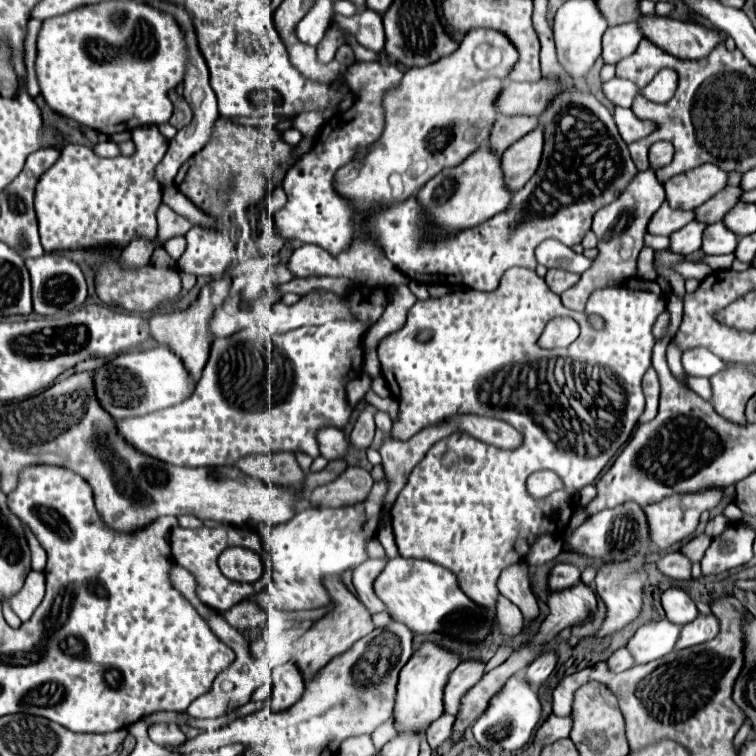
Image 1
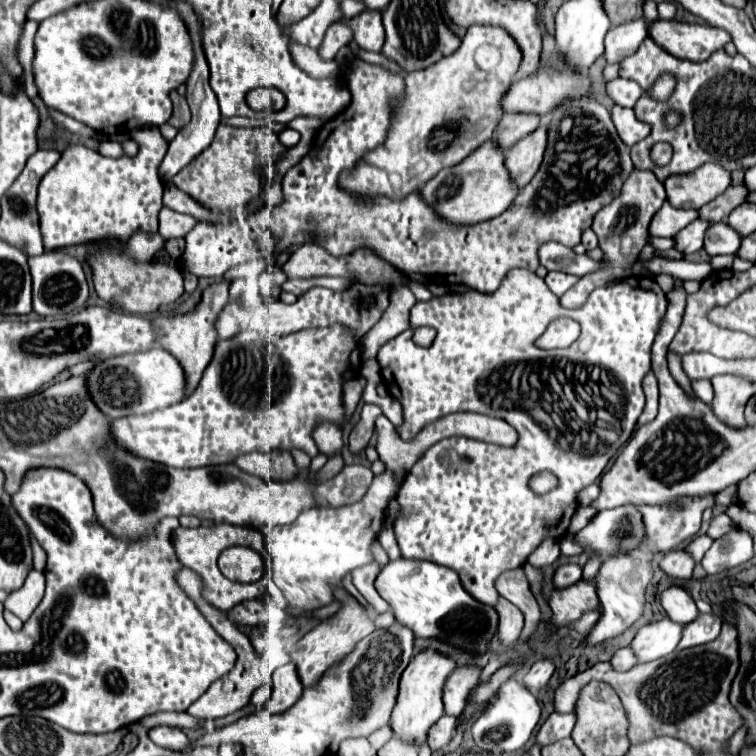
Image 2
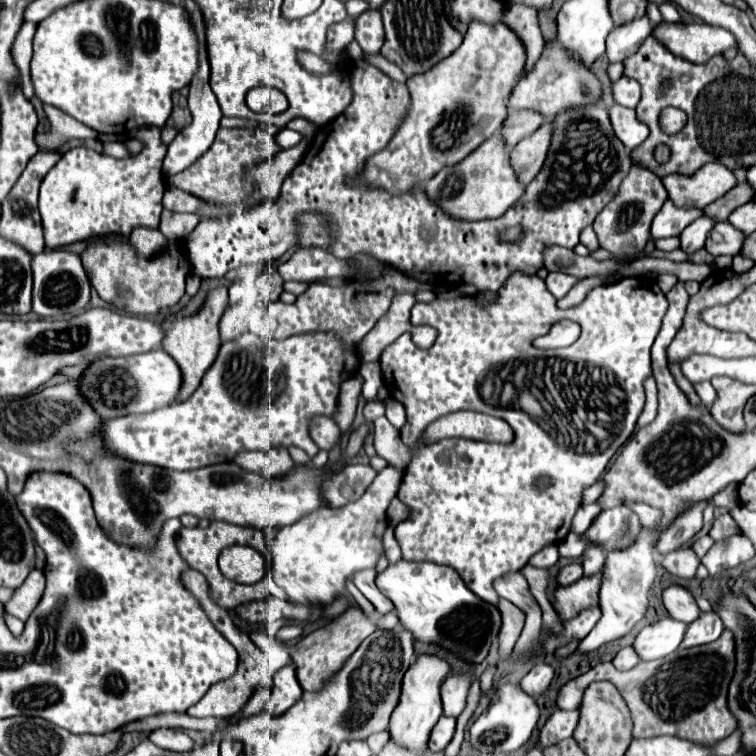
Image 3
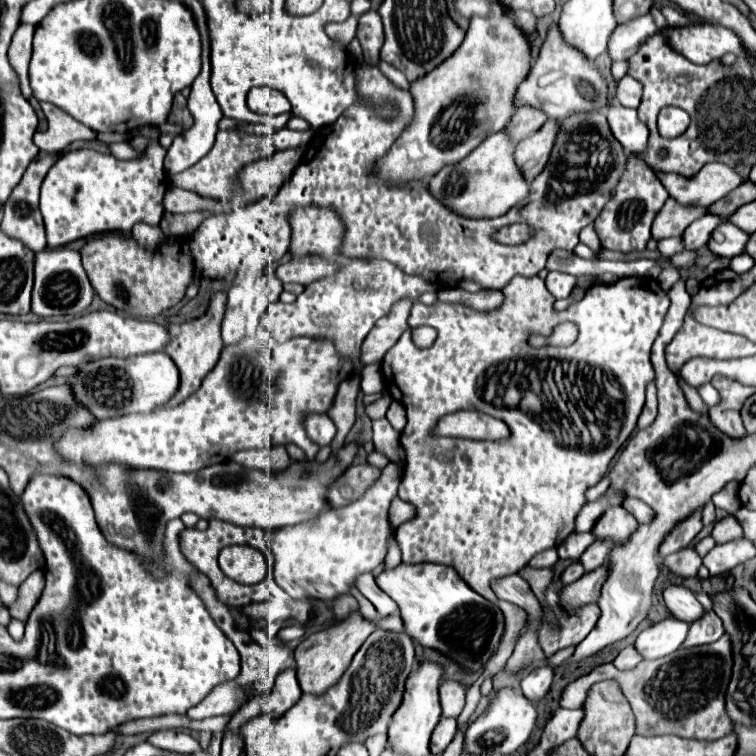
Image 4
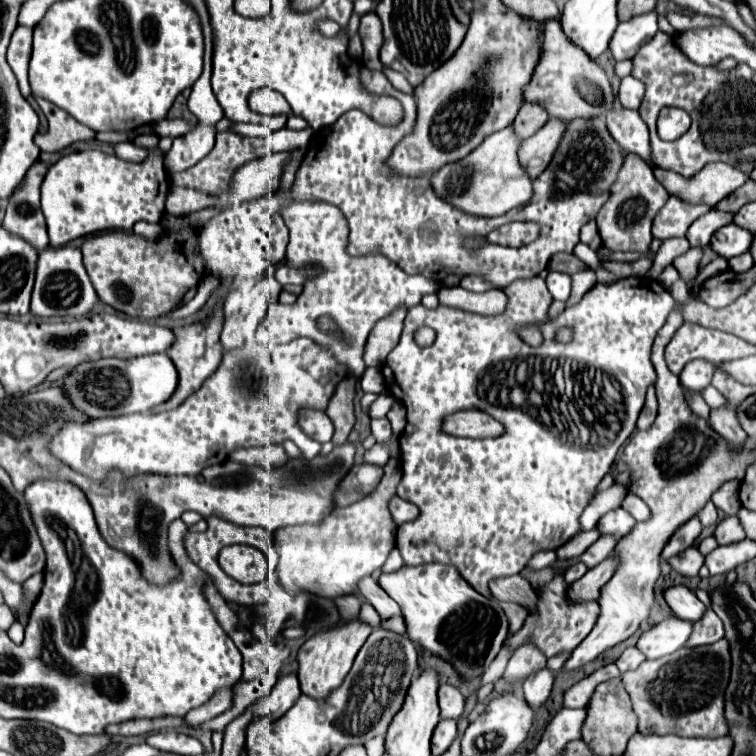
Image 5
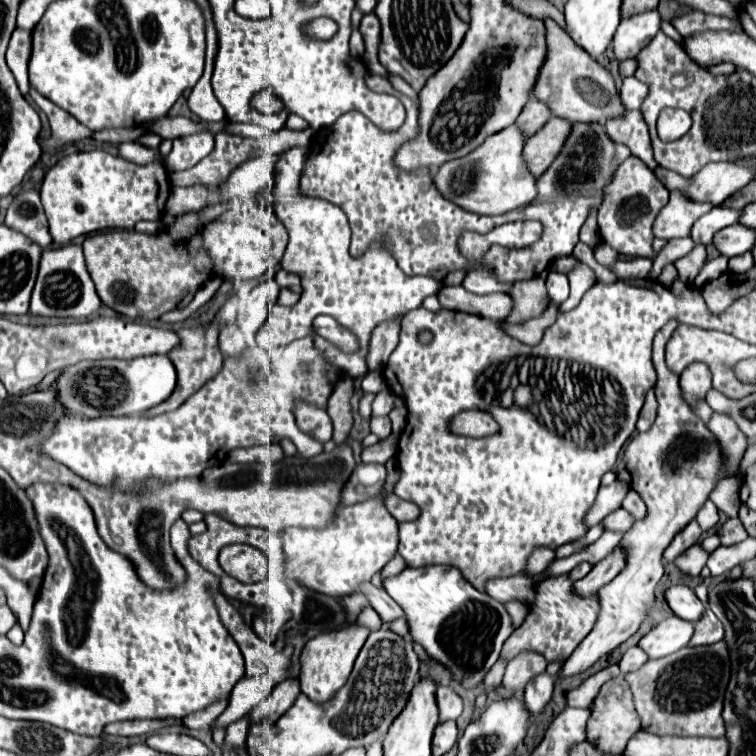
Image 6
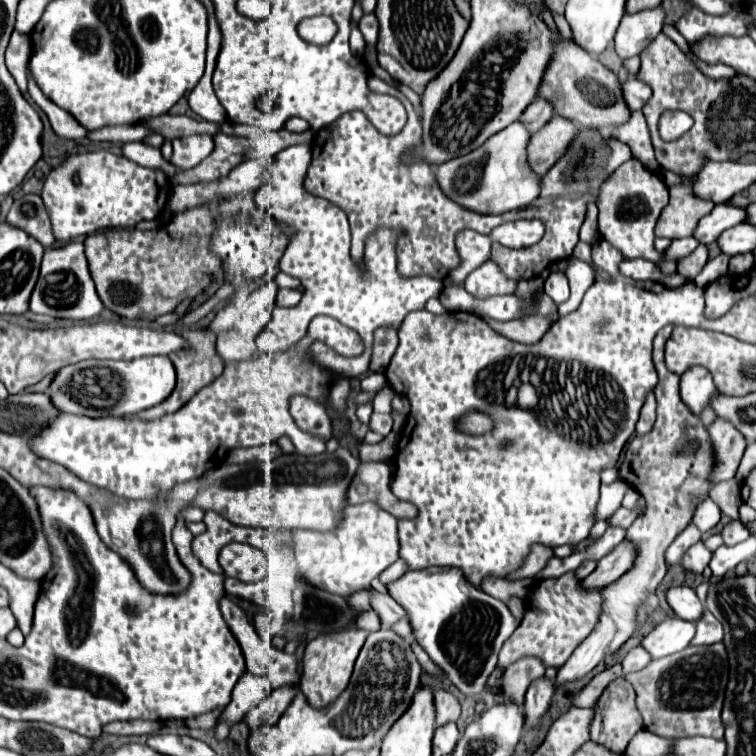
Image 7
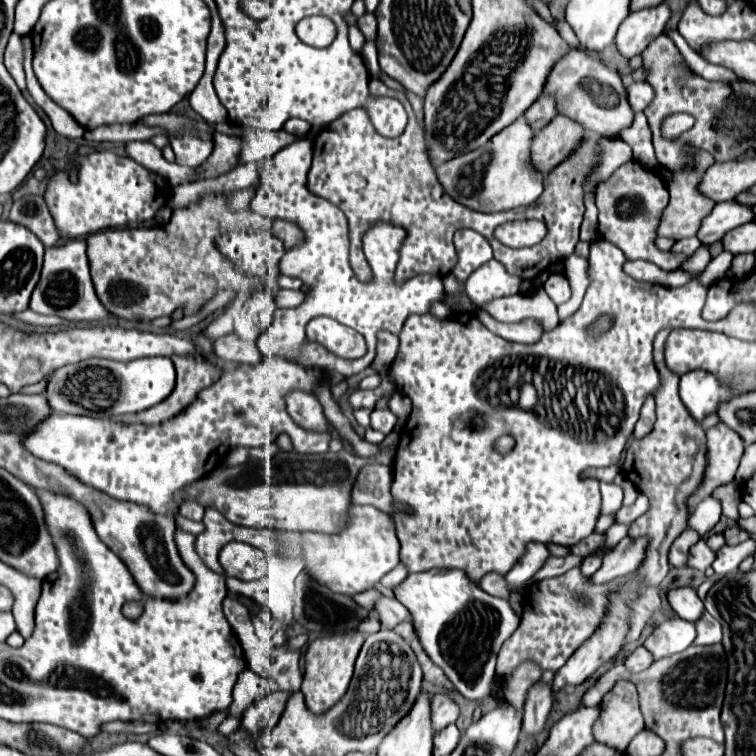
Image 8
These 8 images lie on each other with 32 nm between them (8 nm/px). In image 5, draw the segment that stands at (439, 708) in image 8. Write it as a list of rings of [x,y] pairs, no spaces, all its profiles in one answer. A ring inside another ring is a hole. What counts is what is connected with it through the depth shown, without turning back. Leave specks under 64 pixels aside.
[[[444,684],[438,688],[438,704],[440,704],[440,718],[442,720],[446,720],[446,718],[456,720],[464,712],[462,694],[450,684]]]

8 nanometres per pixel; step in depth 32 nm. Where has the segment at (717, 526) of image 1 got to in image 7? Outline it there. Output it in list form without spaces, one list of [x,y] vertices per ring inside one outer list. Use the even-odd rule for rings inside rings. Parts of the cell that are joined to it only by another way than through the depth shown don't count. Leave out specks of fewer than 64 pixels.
[[[740,520],[730,522],[730,524],[722,530],[722,538],[724,538],[724,544],[726,544],[726,546],[734,546],[734,544],[746,540],[748,536],[750,536],[750,532],[742,526]]]

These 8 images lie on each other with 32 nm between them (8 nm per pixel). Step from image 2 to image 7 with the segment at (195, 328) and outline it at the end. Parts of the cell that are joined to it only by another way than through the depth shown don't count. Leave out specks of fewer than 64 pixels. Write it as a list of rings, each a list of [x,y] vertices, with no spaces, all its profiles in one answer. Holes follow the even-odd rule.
[[[184,330],[184,338],[188,340],[188,344],[192,344],[192,352],[178,352],[176,356],[170,356],[174,368],[176,368],[176,374],[178,374],[178,382],[176,382],[176,388],[174,392],[160,404],[160,406],[154,406],[152,410],[144,410],[136,416],[126,416],[126,418],[138,418],[138,420],[156,420],[156,418],[162,418],[166,414],[174,414],[176,410],[180,410],[196,392],[200,392],[204,386],[212,384],[224,370],[224,364],[220,360],[220,356],[216,354],[214,350],[214,342],[216,342],[216,336],[208,330]]]

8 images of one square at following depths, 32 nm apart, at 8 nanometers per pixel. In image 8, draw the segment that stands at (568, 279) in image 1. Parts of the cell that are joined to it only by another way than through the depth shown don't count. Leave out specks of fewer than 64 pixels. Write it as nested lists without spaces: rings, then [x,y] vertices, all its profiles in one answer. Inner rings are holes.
[[[550,274],[550,278],[544,282],[544,290],[546,290],[546,294],[552,298],[552,302],[556,306],[568,302],[570,294],[572,294],[570,284],[568,284],[564,274]]]

